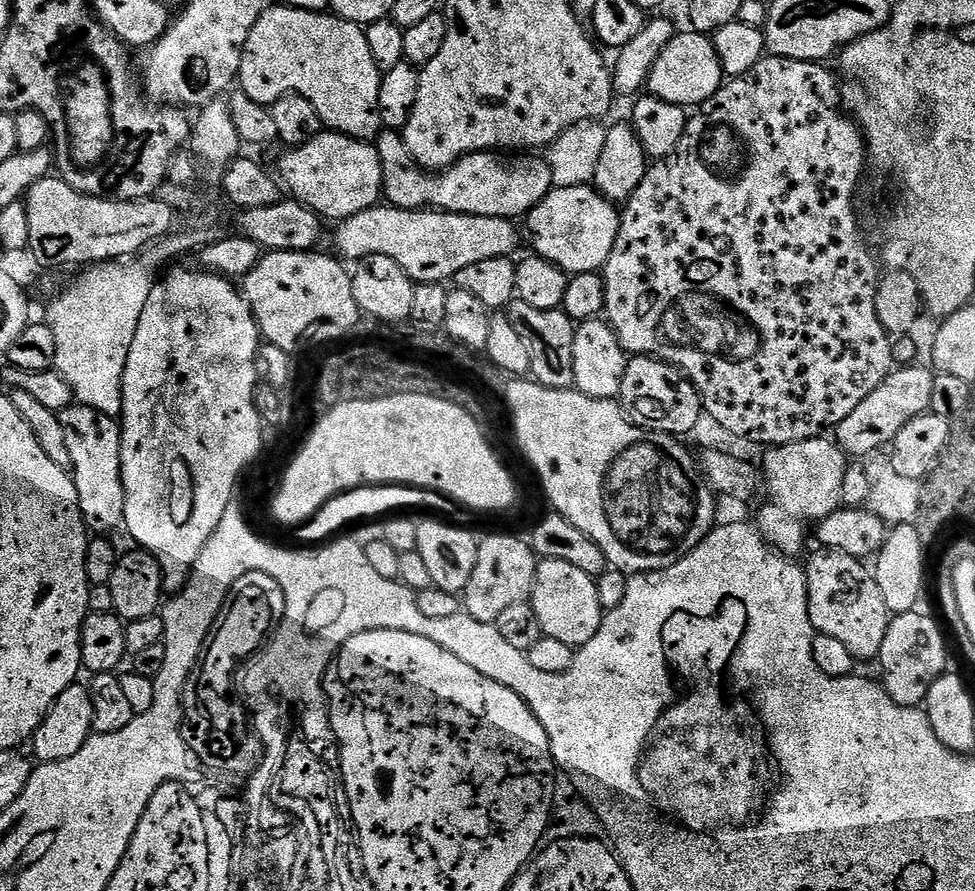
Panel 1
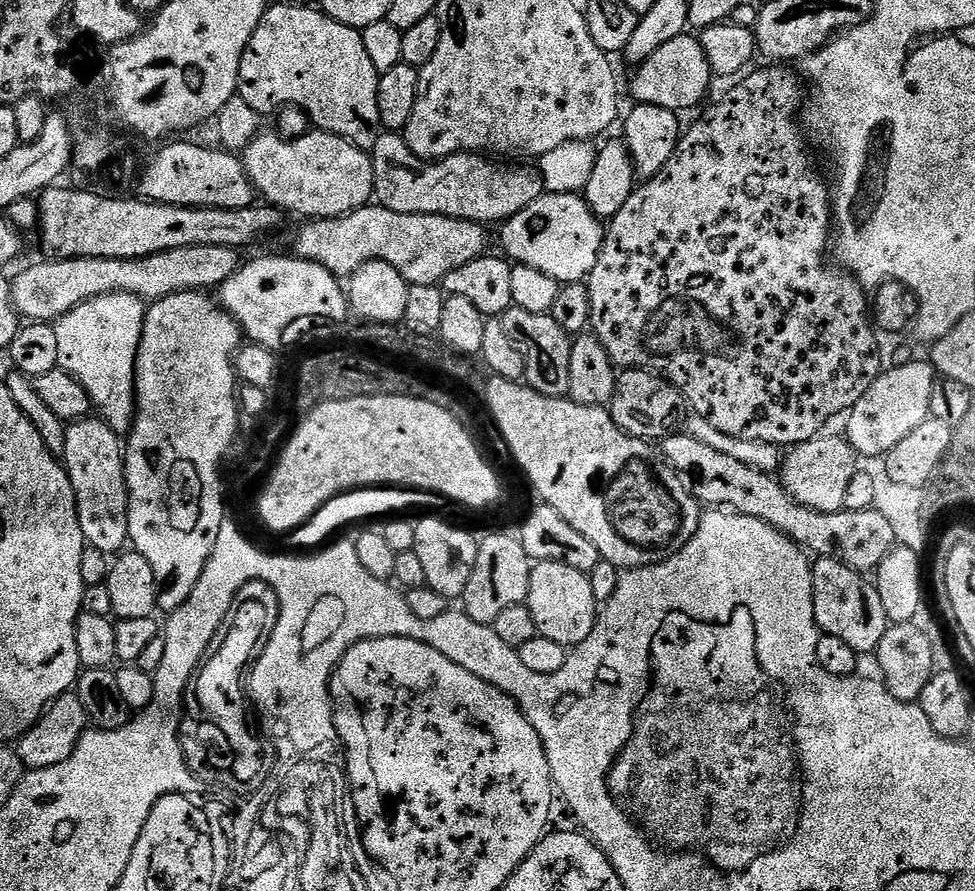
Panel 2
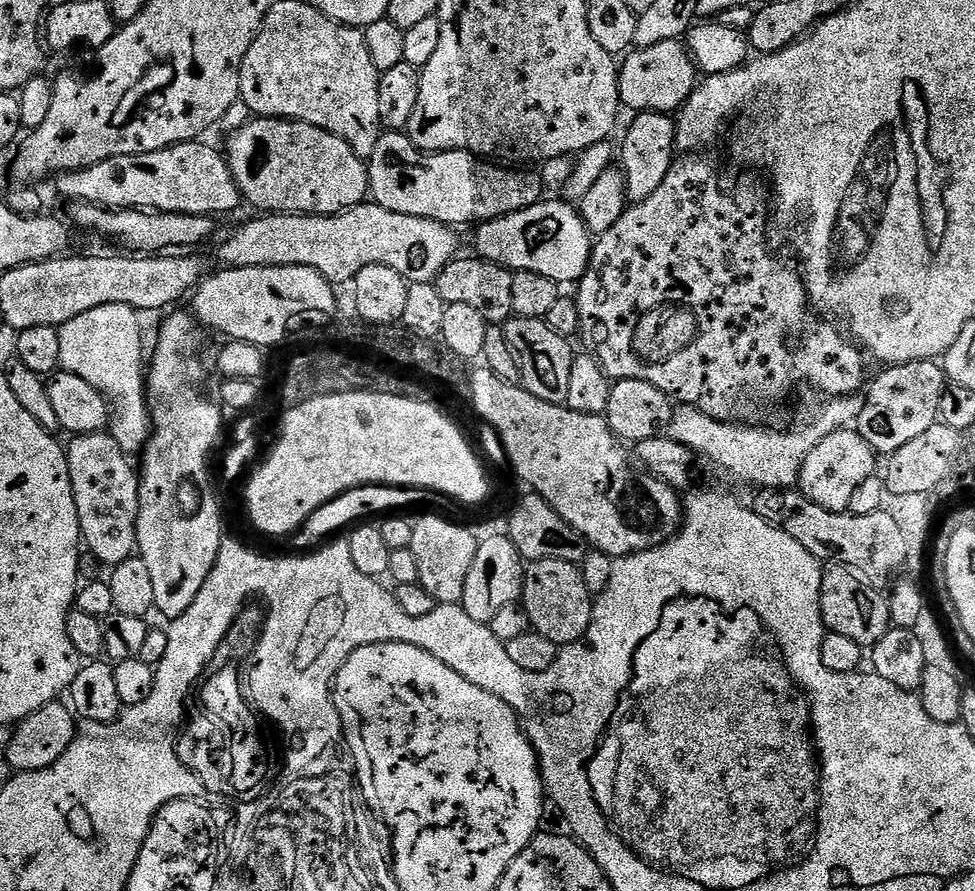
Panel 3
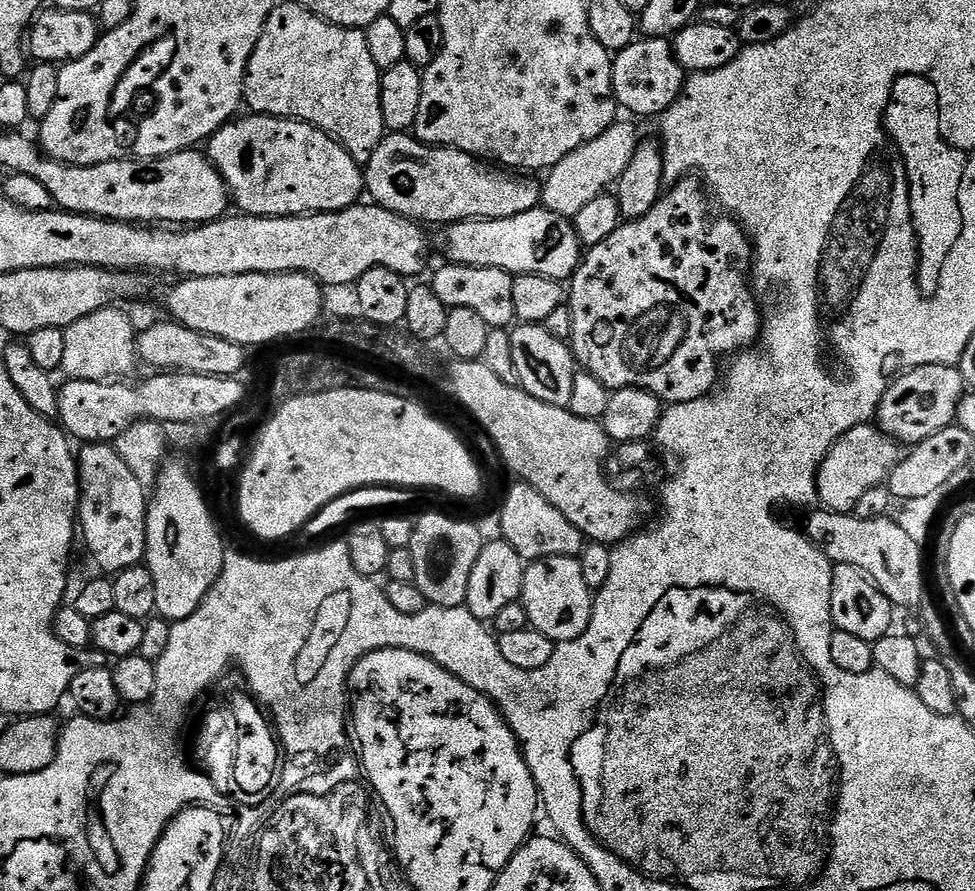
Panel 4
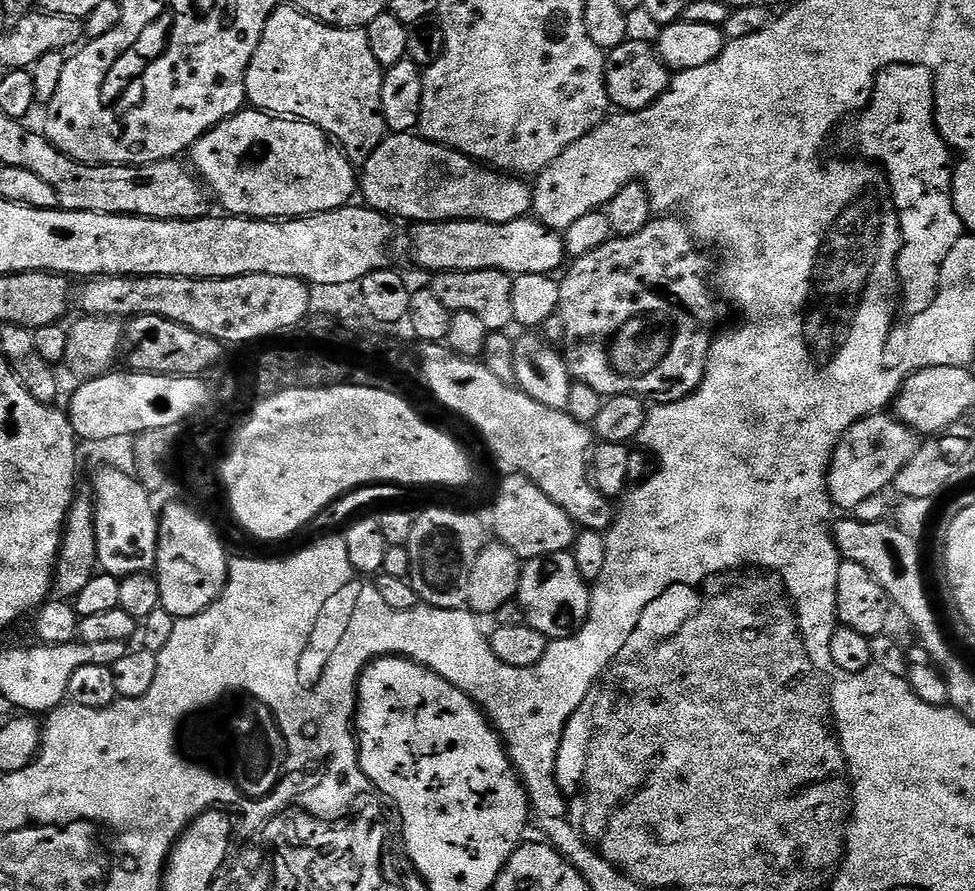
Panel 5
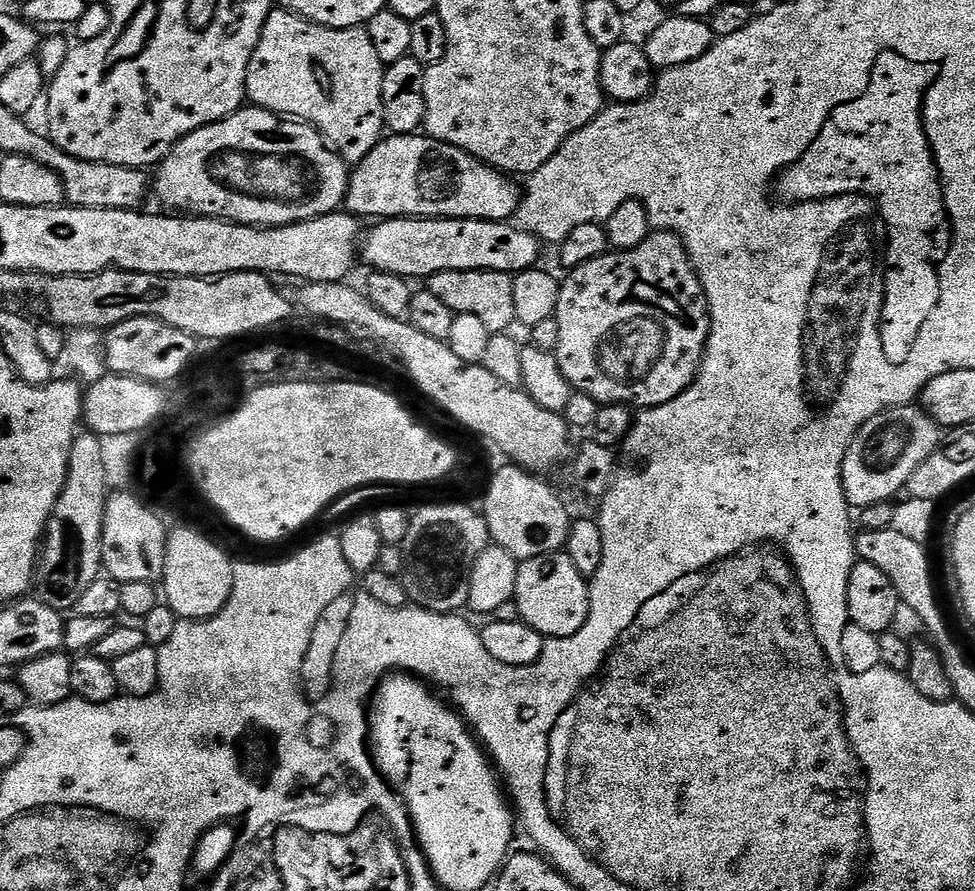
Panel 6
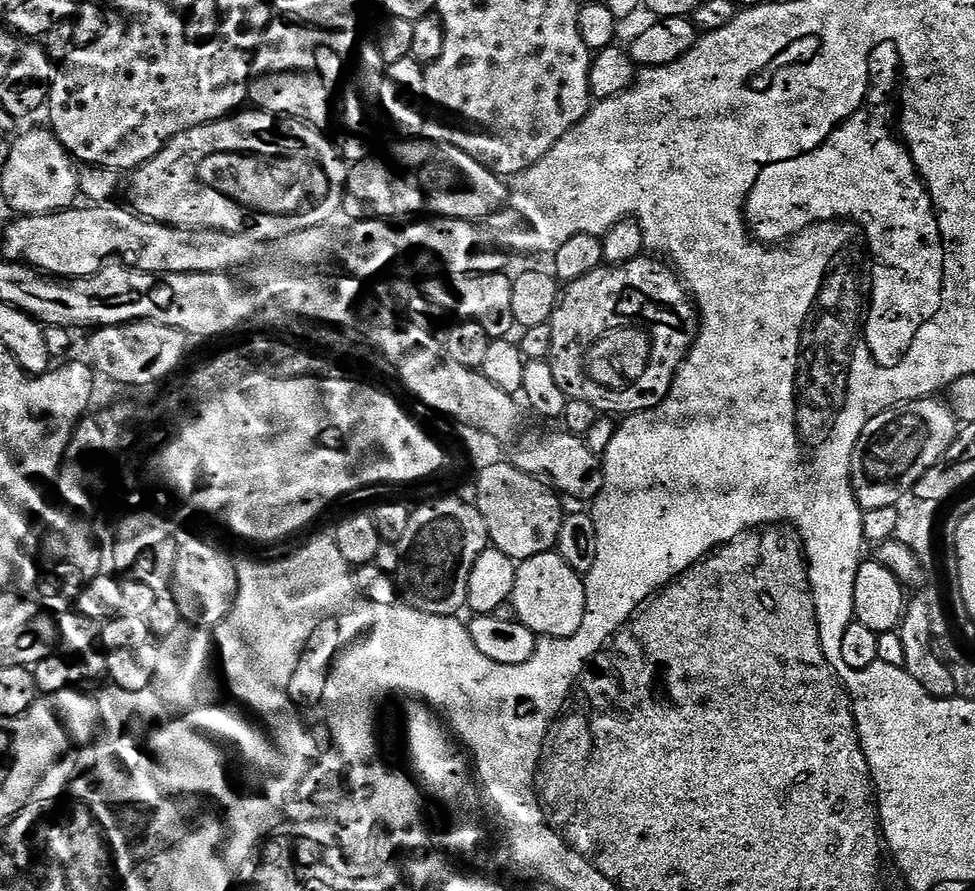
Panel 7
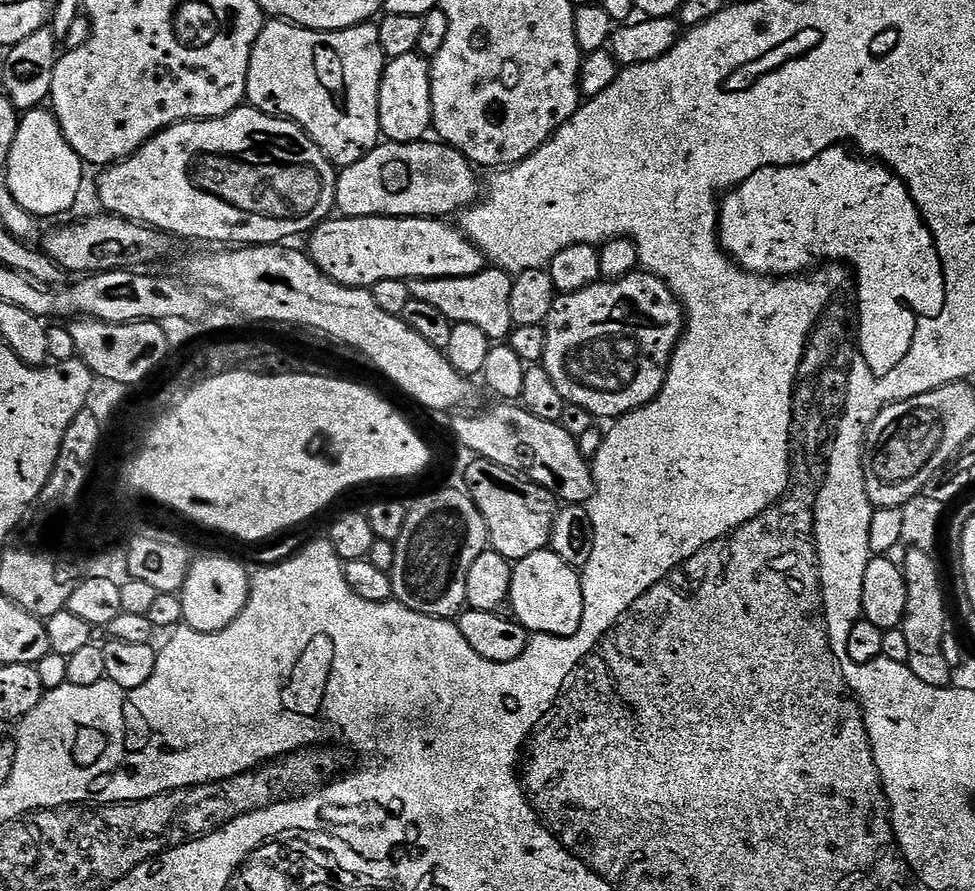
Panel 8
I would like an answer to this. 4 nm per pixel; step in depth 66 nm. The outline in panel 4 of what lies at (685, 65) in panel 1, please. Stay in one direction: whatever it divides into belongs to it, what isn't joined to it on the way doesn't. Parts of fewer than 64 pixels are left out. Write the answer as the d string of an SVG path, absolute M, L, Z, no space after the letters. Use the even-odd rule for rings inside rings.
M649 36L633 40L630 46L615 53L612 62L612 85L614 86L617 105L623 111L625 108L626 111L633 112L636 116L659 117L680 97L680 92L684 89L685 79L686 73L678 62L676 51L672 49L671 43L663 36Z

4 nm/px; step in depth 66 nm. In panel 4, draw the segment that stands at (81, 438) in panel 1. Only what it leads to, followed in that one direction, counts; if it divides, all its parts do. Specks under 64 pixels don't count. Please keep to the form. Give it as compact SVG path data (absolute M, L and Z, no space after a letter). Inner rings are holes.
M108 442L102 444L84 444L78 452L78 467L80 470L80 502L78 505L78 532L84 536L84 544L88 547L88 552L92 555L92 560L101 568L101 573L115 574L133 568L135 564L144 564L146 554L146 514L148 513L149 493L146 491L146 486L142 482L138 482L138 478L134 478L134 473L130 471L130 466L126 466L126 462L122 462L122 458L118 454L118 450Z

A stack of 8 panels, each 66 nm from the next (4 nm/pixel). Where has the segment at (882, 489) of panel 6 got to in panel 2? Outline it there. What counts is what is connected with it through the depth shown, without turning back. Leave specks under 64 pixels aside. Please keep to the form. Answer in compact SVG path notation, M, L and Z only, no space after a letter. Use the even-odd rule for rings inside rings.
M828 435L815 436L810 442L795 445L789 456L787 453L782 462L782 483L784 489L802 506L819 512L839 512L846 502L850 478L854 478L858 470L858 457L843 435Z

